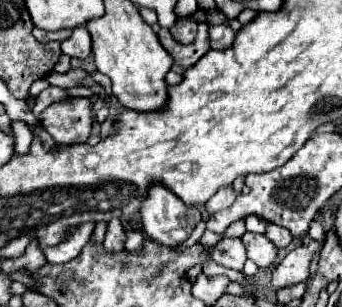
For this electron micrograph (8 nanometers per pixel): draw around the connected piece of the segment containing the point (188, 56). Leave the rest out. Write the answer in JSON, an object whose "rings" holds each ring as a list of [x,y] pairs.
{"rings":[[[199,22],[197,38],[191,44],[187,44],[187,46],[174,40],[168,29],[161,28],[159,30],[159,42],[171,54],[171,58],[173,58],[173,70],[177,74],[183,74],[185,70],[189,70],[195,62],[199,62],[199,58],[203,58],[211,50],[207,28],[209,28],[209,24]]]}

